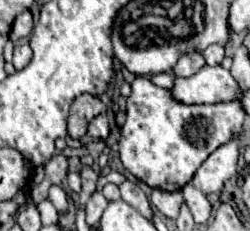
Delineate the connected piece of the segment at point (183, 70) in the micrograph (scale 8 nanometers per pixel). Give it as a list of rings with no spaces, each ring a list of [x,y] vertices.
[[[184,54],[178,60],[178,64],[174,66],[174,74],[178,78],[188,78],[188,76],[194,76],[204,66],[206,66],[206,62],[204,62],[202,54]]]

